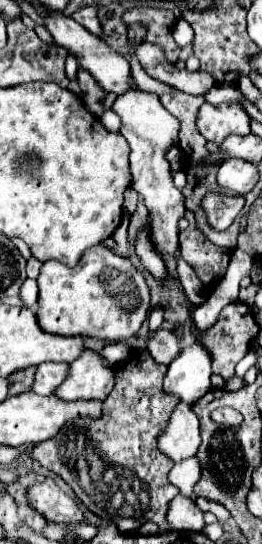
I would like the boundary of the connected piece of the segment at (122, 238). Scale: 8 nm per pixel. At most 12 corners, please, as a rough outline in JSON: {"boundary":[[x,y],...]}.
{"boundary":[[128,216],[114,232],[118,242],[116,254],[126,256],[128,250]]}

